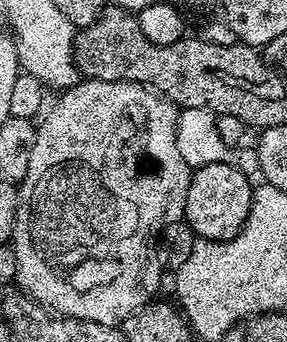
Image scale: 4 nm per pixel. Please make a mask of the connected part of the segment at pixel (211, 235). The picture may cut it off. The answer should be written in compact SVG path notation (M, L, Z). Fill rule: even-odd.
M230 162L200 166L192 174L187 190L187 204L183 210L186 223L200 239L213 239L216 243L233 239L249 217L252 194L252 180L242 175Z

